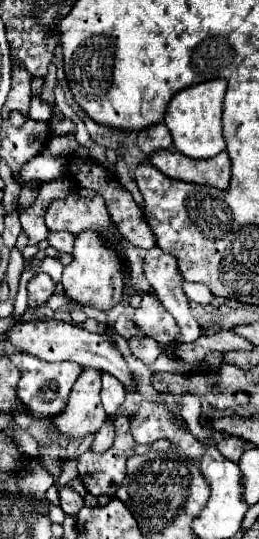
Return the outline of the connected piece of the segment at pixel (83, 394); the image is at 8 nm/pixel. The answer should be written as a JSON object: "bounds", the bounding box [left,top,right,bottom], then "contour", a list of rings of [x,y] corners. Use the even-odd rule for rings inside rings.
{"bounds":[49,370,107,440],"contour":[[[85,370],[79,376],[63,412],[49,420],[51,428],[57,434],[67,436],[69,440],[81,440],[89,434],[95,434],[107,420],[107,414],[99,400],[99,376],[101,374],[97,370]]]}

